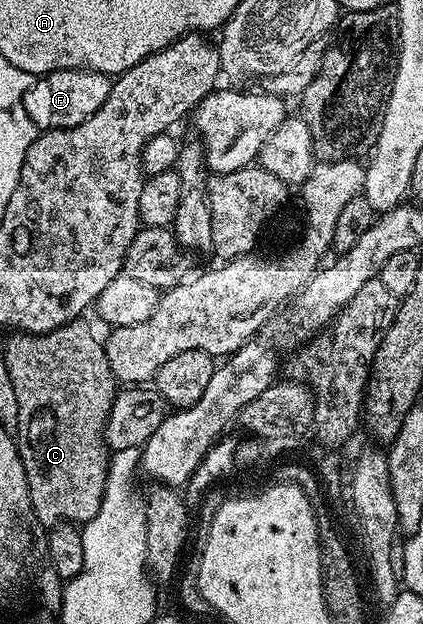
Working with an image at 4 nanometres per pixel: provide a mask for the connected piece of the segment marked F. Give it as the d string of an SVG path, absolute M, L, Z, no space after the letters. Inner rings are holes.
M63 68L39 77L30 90L24 95L26 114L36 123L37 129L69 128L78 126L78 122L86 122L106 98L110 98L110 90L114 83L113 77L104 72L89 72L79 68Z

